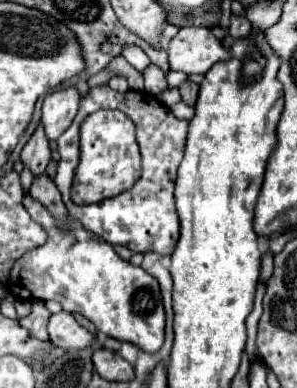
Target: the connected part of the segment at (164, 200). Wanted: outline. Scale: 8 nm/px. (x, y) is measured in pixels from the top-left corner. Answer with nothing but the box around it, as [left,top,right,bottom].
[55,85,189,257]

